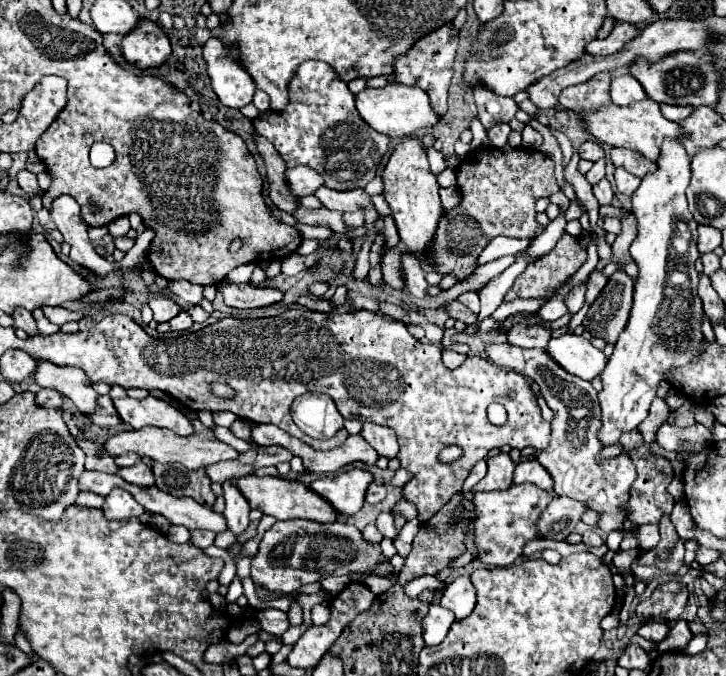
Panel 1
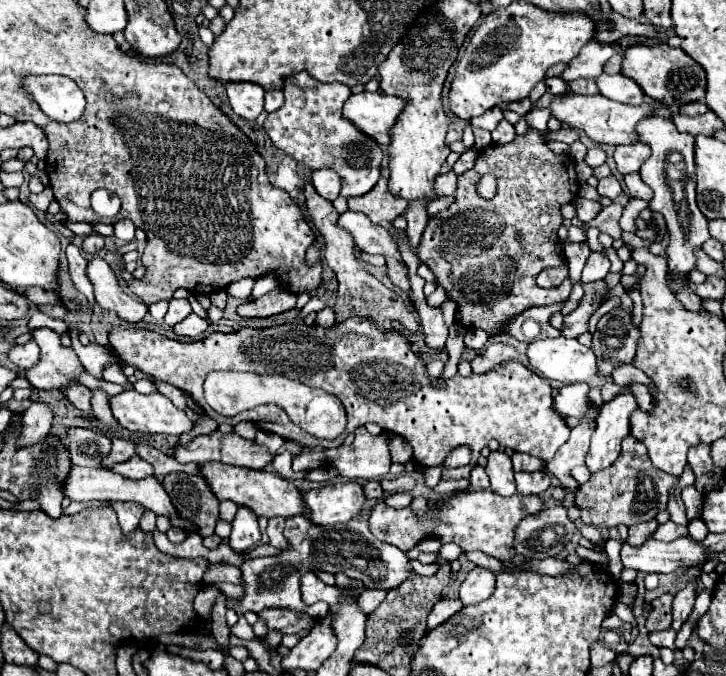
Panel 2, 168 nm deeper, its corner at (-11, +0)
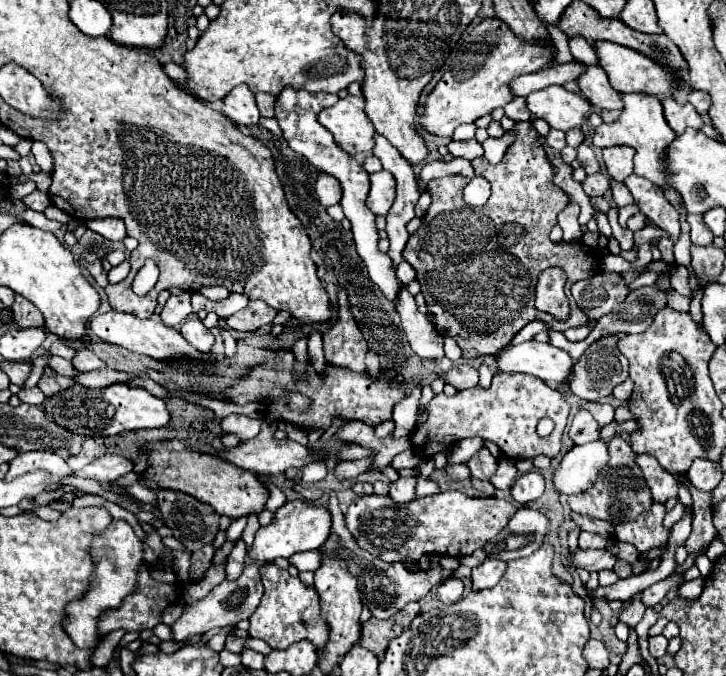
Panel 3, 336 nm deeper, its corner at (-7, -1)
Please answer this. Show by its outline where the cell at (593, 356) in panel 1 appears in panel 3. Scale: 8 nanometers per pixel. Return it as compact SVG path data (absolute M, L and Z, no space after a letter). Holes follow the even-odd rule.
M538 341L510 345L496 357L494 363L498 373L528 373L540 377L552 387L564 383L564 379L572 371L572 365L574 361L570 359L570 355L566 355L558 347L552 347L550 343Z

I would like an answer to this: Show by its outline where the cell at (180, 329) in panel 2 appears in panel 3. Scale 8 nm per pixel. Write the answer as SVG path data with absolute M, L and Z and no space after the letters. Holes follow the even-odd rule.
M188 319L182 327L180 327L182 337L192 343L198 351L212 351L212 343L214 343L214 335L210 333L210 329L204 327L204 323L200 319Z

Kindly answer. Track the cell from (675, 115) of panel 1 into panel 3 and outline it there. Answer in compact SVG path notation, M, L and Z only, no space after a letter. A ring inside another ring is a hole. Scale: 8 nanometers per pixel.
M692 91L688 95L688 101L692 101L692 105L696 107L696 111L702 117L708 115L708 109L710 109L710 97L708 97L708 93L704 93L704 91Z

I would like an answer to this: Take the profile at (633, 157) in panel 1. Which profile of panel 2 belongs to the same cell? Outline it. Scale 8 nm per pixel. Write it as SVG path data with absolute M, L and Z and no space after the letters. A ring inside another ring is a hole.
M638 142L632 146L618 146L614 152L614 160L616 160L616 168L620 174L632 174L638 172L640 166L650 158L650 146Z

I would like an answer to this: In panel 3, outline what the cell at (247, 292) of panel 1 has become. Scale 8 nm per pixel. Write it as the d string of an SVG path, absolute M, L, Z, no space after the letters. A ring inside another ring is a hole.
M250 301L242 311L230 315L226 319L226 323L234 331L252 333L252 331L272 323L274 317L276 317L276 311L272 311L272 307L268 307L264 301Z

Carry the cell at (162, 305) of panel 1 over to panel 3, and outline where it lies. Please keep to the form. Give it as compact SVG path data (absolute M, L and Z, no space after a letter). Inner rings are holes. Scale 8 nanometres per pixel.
M180 291L176 295L170 295L170 299L166 301L166 305L160 313L162 323L168 327L180 327L190 315L192 315L190 291Z

